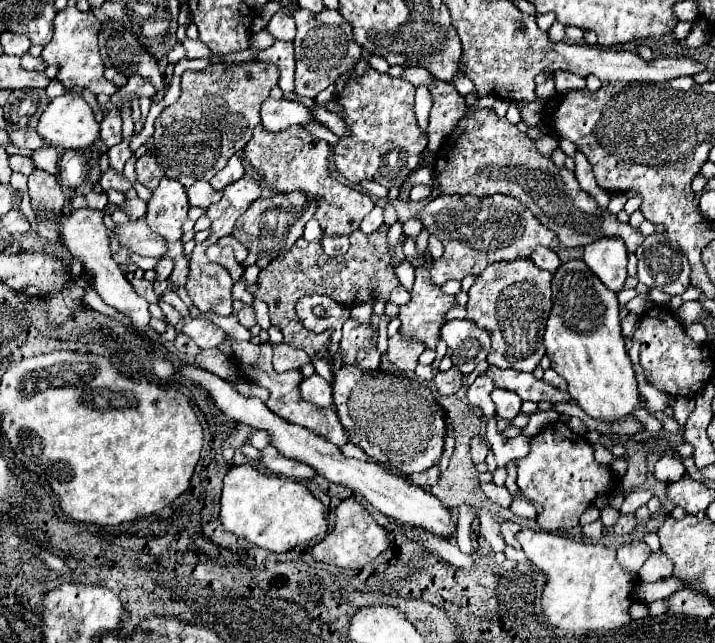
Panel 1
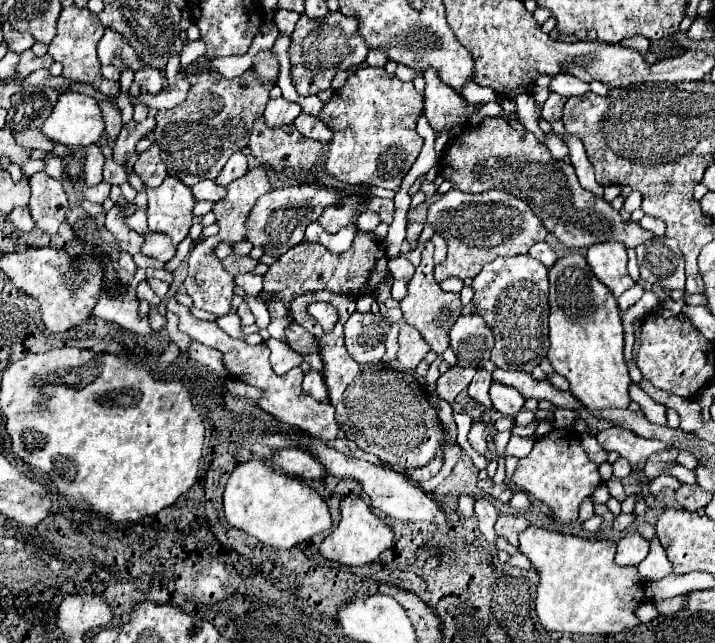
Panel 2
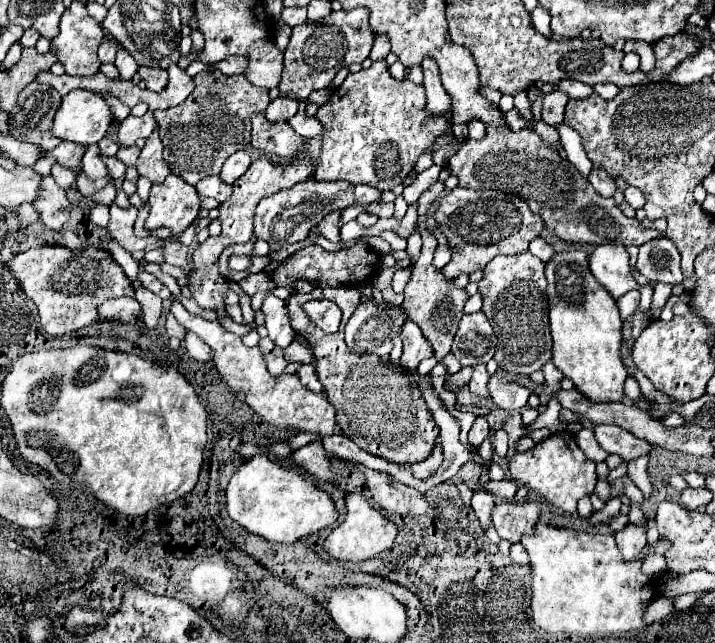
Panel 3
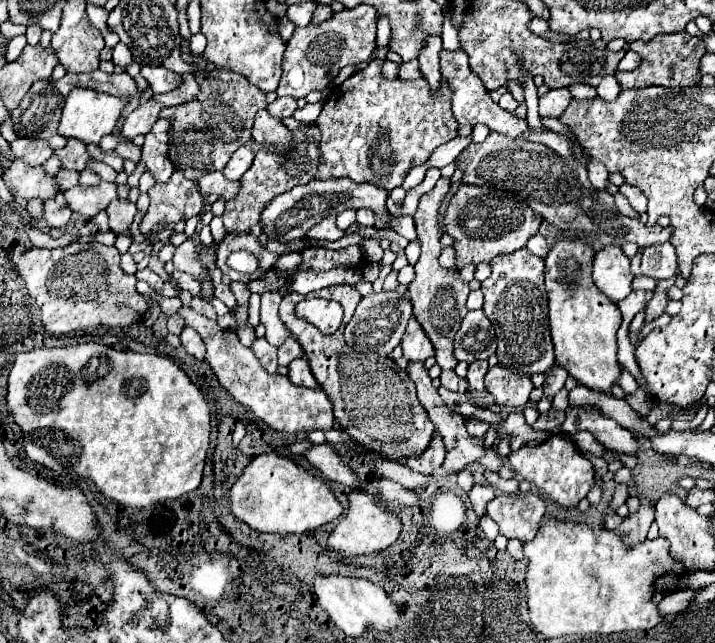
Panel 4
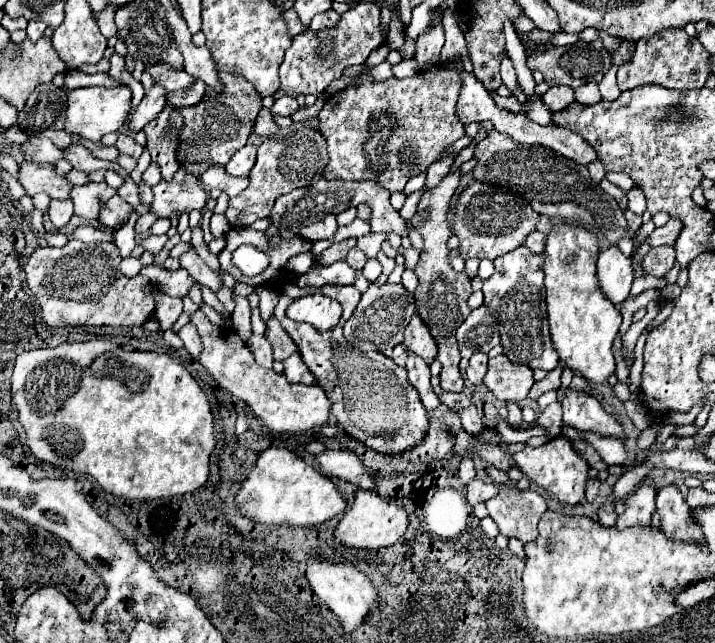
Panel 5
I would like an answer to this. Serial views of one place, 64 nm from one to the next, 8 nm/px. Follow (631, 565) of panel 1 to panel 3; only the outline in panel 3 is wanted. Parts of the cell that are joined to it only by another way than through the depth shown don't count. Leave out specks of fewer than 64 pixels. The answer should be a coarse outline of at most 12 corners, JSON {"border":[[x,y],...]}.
{"border":[[628,524],[614,534],[626,562],[648,546],[642,526]]}

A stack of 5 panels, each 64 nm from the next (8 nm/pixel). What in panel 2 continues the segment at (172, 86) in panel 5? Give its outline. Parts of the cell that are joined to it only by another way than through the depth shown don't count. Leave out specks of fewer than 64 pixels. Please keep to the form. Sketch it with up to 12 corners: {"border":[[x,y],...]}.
{"border":[[156,68],[134,72],[134,82],[150,94],[162,90]]}

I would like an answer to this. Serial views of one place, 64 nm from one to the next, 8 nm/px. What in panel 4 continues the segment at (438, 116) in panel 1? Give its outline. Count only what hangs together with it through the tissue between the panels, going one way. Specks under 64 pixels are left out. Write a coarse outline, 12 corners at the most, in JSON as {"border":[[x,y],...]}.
{"border":[[430,38],[420,52],[420,70],[430,94],[440,94],[438,52],[442,38]]}

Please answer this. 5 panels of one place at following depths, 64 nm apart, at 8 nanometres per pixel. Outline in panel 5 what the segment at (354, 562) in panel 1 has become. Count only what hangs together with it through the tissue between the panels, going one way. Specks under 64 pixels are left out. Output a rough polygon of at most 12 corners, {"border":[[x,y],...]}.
{"border":[[356,490],[334,538],[346,548],[392,546],[404,508]]}

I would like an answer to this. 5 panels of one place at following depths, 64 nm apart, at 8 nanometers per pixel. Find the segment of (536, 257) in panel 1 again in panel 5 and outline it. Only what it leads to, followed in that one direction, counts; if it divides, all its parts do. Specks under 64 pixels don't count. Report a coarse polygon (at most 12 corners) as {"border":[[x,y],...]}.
{"border":[[532,232],[526,246],[534,254],[542,254],[546,236],[542,232]]}

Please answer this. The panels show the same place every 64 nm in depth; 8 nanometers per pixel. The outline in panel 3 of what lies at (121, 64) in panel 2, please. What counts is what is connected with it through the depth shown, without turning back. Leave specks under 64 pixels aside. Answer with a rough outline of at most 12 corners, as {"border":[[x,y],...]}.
{"border":[[104,38],[98,48],[100,62],[114,62],[124,46]]}

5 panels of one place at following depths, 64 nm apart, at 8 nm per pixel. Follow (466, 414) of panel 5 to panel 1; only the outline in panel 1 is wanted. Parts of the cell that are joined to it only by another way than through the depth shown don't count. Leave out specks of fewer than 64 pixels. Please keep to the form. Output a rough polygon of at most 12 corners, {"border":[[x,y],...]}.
{"border":[[472,438],[472,462],[484,462],[490,450],[486,440]]}

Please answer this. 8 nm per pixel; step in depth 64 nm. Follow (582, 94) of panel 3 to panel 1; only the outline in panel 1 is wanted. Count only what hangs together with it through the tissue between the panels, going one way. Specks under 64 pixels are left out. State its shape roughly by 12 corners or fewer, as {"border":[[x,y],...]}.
{"border":[[556,70],[556,92],[580,90],[586,86],[582,76]]}

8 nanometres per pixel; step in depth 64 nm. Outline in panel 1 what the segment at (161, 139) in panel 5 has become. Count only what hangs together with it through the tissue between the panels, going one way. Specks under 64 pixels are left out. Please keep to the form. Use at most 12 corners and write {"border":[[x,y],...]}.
{"border":[[156,156],[136,160],[138,182],[150,190],[158,188],[164,172]]}

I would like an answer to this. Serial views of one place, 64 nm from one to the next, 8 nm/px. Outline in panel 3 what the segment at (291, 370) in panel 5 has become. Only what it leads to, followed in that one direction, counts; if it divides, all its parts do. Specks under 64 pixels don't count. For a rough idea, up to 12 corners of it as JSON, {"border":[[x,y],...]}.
{"border":[[304,364],[296,372],[300,382],[314,394],[324,388],[314,366]]}

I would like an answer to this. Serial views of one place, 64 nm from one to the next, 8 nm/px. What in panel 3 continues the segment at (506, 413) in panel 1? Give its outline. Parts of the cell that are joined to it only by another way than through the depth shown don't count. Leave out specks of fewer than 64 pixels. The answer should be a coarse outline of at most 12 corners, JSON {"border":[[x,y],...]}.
{"border":[[502,370],[490,376],[494,404],[508,412],[526,406],[528,390],[508,382]]}

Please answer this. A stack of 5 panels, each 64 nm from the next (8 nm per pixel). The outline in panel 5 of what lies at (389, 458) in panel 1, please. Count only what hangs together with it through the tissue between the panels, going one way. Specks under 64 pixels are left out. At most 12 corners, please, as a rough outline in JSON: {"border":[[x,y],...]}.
{"border":[[356,286],[298,292],[336,298],[330,332],[276,318],[332,402],[338,426],[366,448],[402,454],[428,432],[406,370],[342,334]]}

